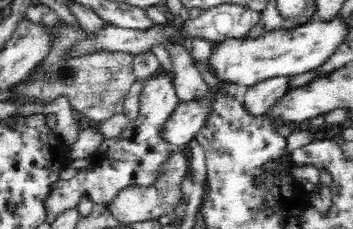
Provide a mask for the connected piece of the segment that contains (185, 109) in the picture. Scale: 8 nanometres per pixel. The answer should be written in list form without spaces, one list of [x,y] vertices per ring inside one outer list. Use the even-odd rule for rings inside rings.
[[[180,102],[165,121],[160,137],[172,147],[188,146],[202,129],[206,103]]]

